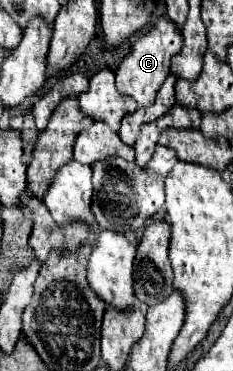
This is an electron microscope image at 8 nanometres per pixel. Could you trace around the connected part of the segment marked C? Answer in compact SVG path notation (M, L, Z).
M159 17L157 23L153 23L131 47L131 51L123 57L119 69L115 71L117 75L117 89L125 95L131 95L139 107L147 107L151 105L151 101L155 101L155 95L159 91L159 87L163 85L165 77L169 75L169 61L175 53L179 53L183 45L183 37L181 37L181 29L169 21L167 17Z

